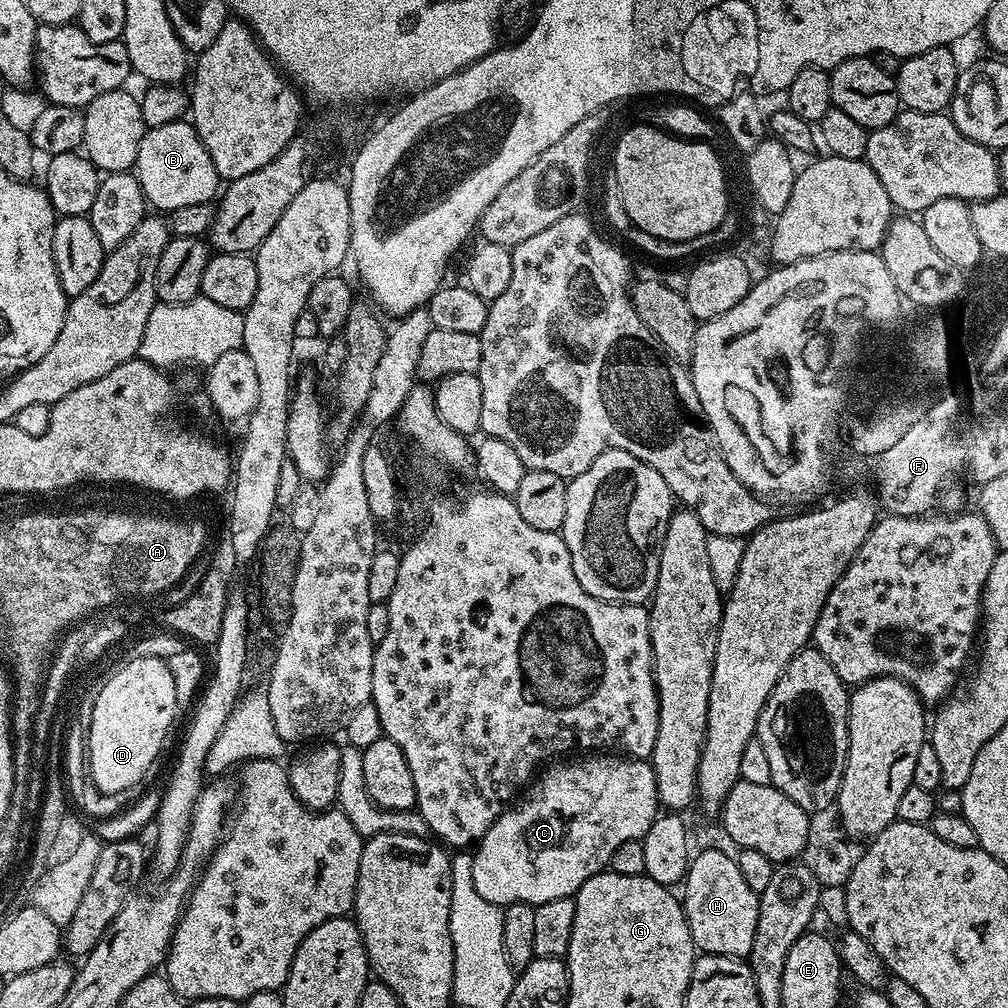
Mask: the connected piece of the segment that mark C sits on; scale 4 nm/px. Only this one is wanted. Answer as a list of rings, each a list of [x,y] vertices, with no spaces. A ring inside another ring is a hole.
[[[616,754],[585,756],[588,756],[585,760],[545,767],[545,772],[541,771],[523,793],[524,801],[505,807],[504,813],[475,845],[472,857],[474,890],[478,890],[486,902],[501,906],[518,903],[537,906],[575,897],[587,880],[611,865],[614,850],[618,850],[622,842],[643,841],[661,807],[651,763],[644,758],[621,758]]]

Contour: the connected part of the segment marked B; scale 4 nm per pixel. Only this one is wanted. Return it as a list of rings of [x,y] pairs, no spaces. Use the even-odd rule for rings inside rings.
[[[187,119],[145,131],[134,165],[134,175],[142,186],[144,199],[153,209],[161,208],[156,210],[164,214],[179,207],[211,205],[217,199],[222,184],[206,146]]]

